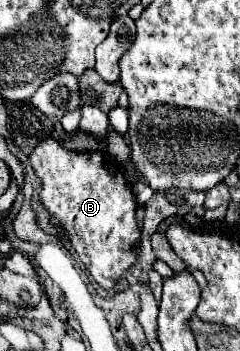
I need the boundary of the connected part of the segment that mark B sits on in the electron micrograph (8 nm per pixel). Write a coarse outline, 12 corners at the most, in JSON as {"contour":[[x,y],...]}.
{"contour":[[48,139],[40,201],[94,281],[138,259],[136,199],[116,161]]}

